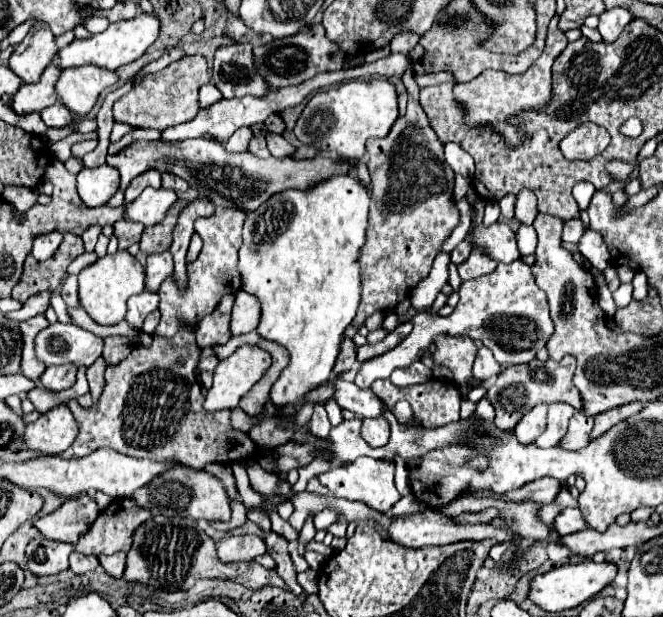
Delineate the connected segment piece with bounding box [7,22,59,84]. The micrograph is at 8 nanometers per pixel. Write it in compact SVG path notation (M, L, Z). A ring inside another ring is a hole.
M37 22L31 26L23 42L15 48L15 52L9 58L9 68L27 84L39 82L43 70L49 66L49 62L59 52L55 44L55 36L43 22Z

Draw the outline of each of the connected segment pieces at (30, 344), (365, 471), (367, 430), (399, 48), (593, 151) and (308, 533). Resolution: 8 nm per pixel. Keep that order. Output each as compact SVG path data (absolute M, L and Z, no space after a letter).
M21 322L19 324L19 332L23 336L23 356L21 356L21 374L25 374L29 380L37 382L39 376L45 370L45 364L35 356L35 336L47 328L49 322L45 322L43 326L29 326L31 322Z
M357 458L353 464L347 466L333 466L325 474L321 474L321 484L331 490L333 496L345 498L345 500L357 500L367 504L369 508L385 514L389 508L401 498L395 482L393 482L395 466L391 460L373 460L373 458Z
M383 416L381 418L365 418L361 436L371 448L381 448L389 442L389 422Z
M403 30L399 34L393 36L393 42L389 44L391 46L391 52L401 52L401 54L409 54L413 50L413 46L419 42L419 36L411 30Z
M587 122L561 142L561 152L567 160L589 160L603 152L609 146L609 140L611 136L605 128Z
M310 515L307 518L298 538L298 551L301 555L304 555L304 553L306 552L305 546L308 542L314 539L316 532L317 530L315 529L313 524L313 516Z

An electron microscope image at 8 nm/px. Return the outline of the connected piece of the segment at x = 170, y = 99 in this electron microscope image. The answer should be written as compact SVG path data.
M185 56L157 73L141 78L141 82L113 106L117 122L127 122L133 128L155 128L165 130L169 126L191 120L199 111L199 88L209 83L209 70L203 56Z

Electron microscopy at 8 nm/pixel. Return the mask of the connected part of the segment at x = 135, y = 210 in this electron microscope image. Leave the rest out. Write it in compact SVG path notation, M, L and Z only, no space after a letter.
M145 188L137 200L125 204L125 218L131 222L141 222L143 226L153 226L165 218L175 200L177 194L173 190Z

